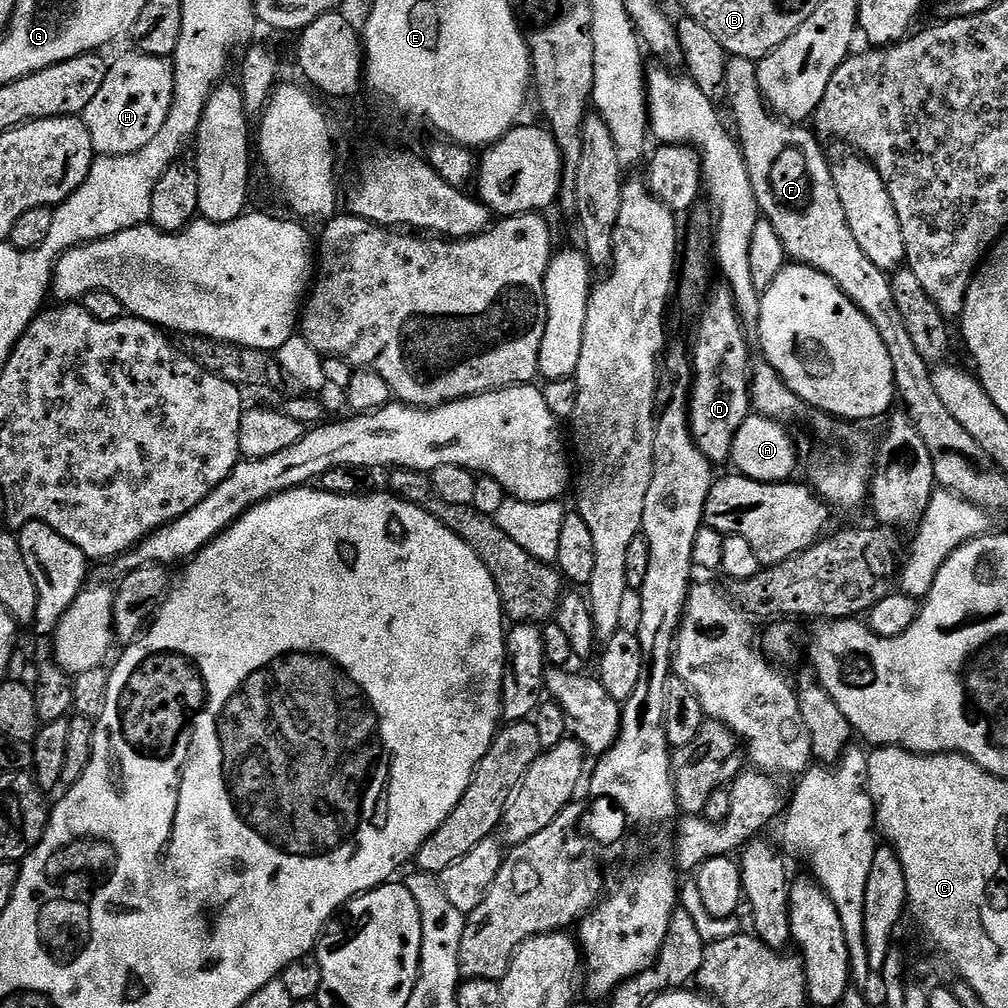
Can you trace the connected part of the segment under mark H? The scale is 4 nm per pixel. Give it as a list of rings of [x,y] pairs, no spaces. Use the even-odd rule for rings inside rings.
[[[135,50],[129,52],[129,56],[120,56],[109,63],[102,90],[98,90],[82,113],[92,139],[92,151],[104,158],[141,152],[145,143],[160,133],[176,100],[173,61]]]

